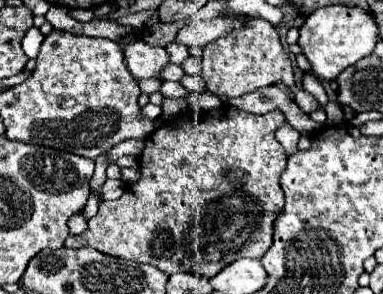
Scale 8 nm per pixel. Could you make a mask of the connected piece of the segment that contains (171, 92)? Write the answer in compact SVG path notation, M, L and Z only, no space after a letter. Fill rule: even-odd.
M163 81L161 83L161 95L165 97L165 99L179 99L179 97L183 97L187 91L185 91L185 87L181 85L181 83L173 83L173 81Z

